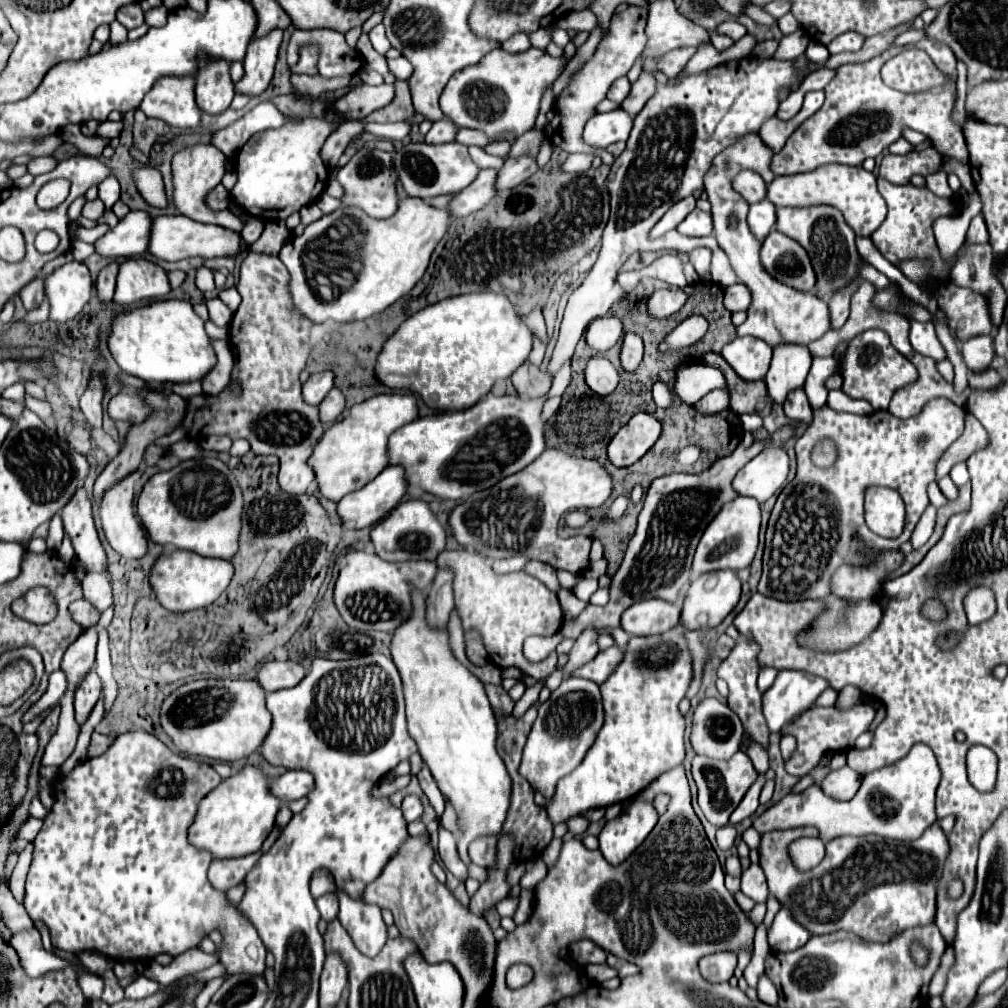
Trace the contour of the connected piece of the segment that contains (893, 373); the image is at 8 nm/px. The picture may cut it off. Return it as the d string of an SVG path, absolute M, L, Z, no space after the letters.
M882 330L862 332L848 344L848 350L840 360L840 374L844 378L842 392L850 398L868 400L874 410L888 410L892 396L918 380L914 364L890 344L890 338Z

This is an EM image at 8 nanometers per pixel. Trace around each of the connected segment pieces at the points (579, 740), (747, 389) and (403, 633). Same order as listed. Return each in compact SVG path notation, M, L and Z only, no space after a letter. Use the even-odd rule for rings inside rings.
M584 678L564 680L538 710L538 718L524 746L524 758L520 764L522 776L536 790L540 790L544 798L550 800L556 792L558 780L570 774L582 762L586 750L594 744L602 724L604 708L600 686Z
M708 352L702 358L704 364L708 366L716 366L724 372L728 384L730 384L730 410L734 410L736 414L760 414L760 416L768 416L772 412L772 398L768 400L768 388L762 380L758 382L748 382L742 380L732 368L730 364L720 356L720 354L712 354Z
M414 596L414 616L394 632L390 652L404 682L410 734L416 738L418 752L428 764L440 792L458 816L458 852L462 861L470 865L470 842L502 834L512 782L504 760L496 752L498 724L484 686L454 658L448 646L448 632L446 636L426 632L422 600L426 596Z

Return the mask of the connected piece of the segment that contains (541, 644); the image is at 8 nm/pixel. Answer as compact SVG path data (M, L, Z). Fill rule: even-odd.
M554 634L550 638L544 638L544 636L530 636L526 642L524 642L524 656L528 662L536 664L536 662L542 662L546 660L546 656L562 642L562 636Z

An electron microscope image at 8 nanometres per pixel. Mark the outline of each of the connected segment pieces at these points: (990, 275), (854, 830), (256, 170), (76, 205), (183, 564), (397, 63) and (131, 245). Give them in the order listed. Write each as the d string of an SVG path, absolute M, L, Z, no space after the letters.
M972 246L960 258L962 260L958 260L952 270L952 282L988 294L990 310L996 310L996 322L1002 322L1006 308L1006 292L994 272L992 248Z
M914 744L906 758L898 760L890 768L872 772L862 778L862 786L848 802L838 802L822 792L820 786L810 786L802 794L788 794L776 806L766 810L754 820L758 832L782 830L794 826L816 826L820 840L826 844L838 836L884 836L894 840L916 840L928 826L936 822L936 788L942 772L930 746Z
M292 94L276 96L272 102L282 112L300 116L302 122L254 134L236 156L238 182L230 190L230 198L240 210L262 220L280 220L280 216L288 210L298 212L302 206L314 204L314 200L320 198L328 182L328 170L320 160L320 148L330 132L338 128L338 124L322 120L324 106L320 102L302 102Z
M80 196L80 198L76 198L72 204L70 204L70 208L68 208L68 218L70 218L70 232L74 232L74 228L78 228L78 216L80 216L80 210L82 210L82 206L84 206L84 196Z
M176 550L172 554L162 554L150 576L150 584L156 590L156 598L164 608L172 612L188 612L210 606L230 584L234 576L234 566L228 560L218 558L204 558L190 550Z
M400 56L400 58L396 58L396 60L388 60L388 66L390 66L390 70L394 72L396 80L406 80L406 78L410 78L412 72L414 72L412 64L410 64L408 60L404 60L404 56Z
M128 212L118 226L96 240L94 248L100 258L128 260L146 252L146 240L150 234L150 216L146 212Z

